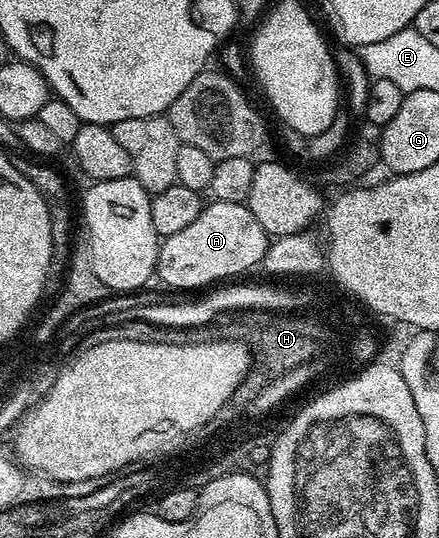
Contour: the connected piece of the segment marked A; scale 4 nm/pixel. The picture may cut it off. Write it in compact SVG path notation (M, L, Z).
M211 201L204 206L197 221L191 222L178 233L166 236L160 242L157 279L167 289L190 292L194 292L195 287L207 289L220 281L246 276L243 275L246 271L258 268L267 252L268 242L267 231L261 229L261 221L253 217L246 203Z

